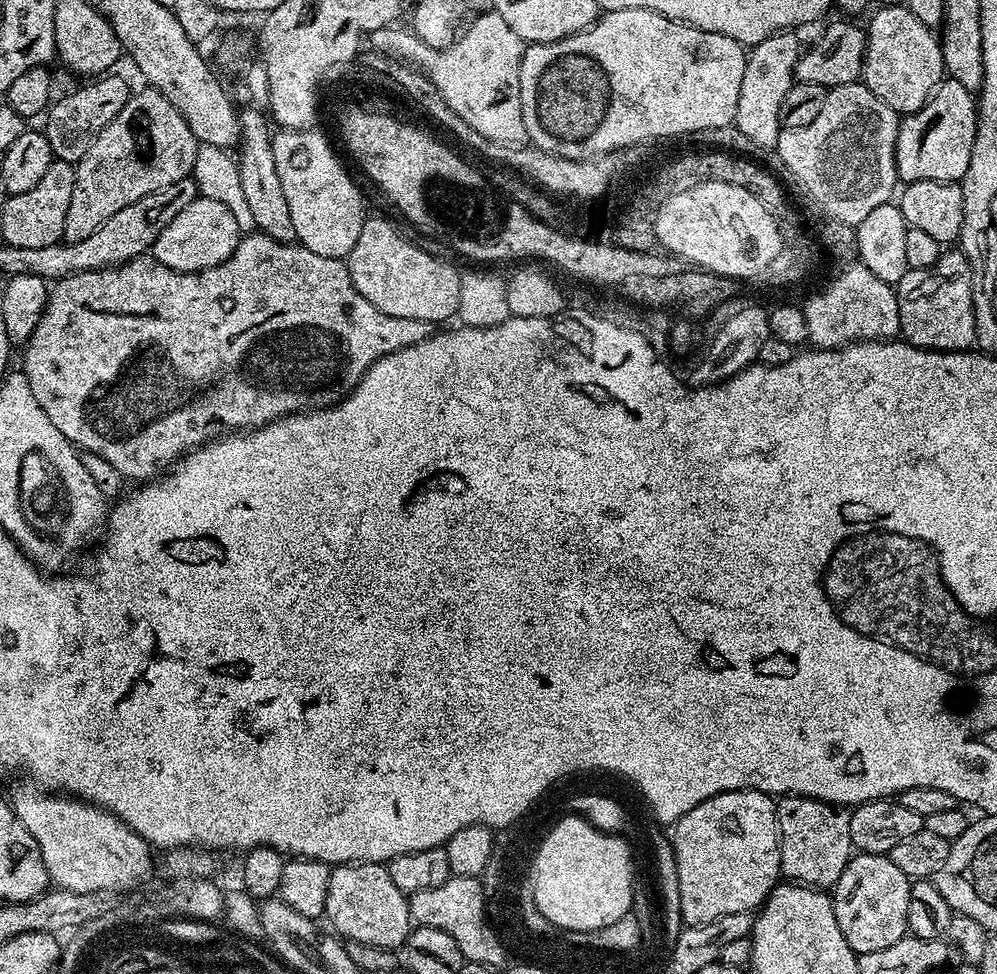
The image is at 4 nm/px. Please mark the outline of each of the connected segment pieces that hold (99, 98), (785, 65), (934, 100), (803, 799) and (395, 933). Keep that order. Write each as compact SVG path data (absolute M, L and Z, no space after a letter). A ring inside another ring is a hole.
M117 74L96 78L66 96L57 97L47 109L44 133L50 142L53 157L75 163L84 156L92 140L114 120L132 93L131 86Z
M792 30L773 32L770 38L751 45L747 53L746 70L742 74L742 91L738 94L738 110L734 128L760 148L775 149L780 137L778 109L786 90L790 90L796 74L796 63L802 51L802 43Z
M945 78L917 112L907 113L901 119L896 139L896 174L904 184L913 184L919 180L950 184L963 180L966 166L970 166L970 150L974 150L977 103L977 97L970 90L966 90L962 82Z
M785 796L776 805L776 821L780 827L780 870L785 881L793 884L802 884L806 888L818 888L821 890L831 890L835 888L838 878L842 878L842 870L846 870L846 866L852 861L854 849L852 847L852 839L850 838L850 818L851 811L847 807L827 804L821 800L815 800L809 796Z
M341 864L332 868L330 888L326 890L324 916L329 920L331 931L345 941L366 942L366 946L382 946L399 949L408 938L413 927L412 916L408 913L408 897L394 886L384 864Z

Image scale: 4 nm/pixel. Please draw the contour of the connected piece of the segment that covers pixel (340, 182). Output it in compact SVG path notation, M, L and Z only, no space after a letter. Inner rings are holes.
M280 130L272 137L272 149L296 240L314 250L314 254L335 260L347 258L354 250L354 242L358 242L358 234L362 234L366 219L364 200L327 138L320 130Z

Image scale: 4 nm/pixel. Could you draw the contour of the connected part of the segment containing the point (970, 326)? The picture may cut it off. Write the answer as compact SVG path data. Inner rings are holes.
M952 250L941 251L938 262L934 262L934 266L930 266L929 268L909 267L905 276L894 285L896 297L898 298L900 332L907 343L918 346L919 348L929 348L932 352L967 352L976 342L976 331L974 330L974 302L972 301L972 271L970 270L970 262L965 258L963 252L959 250L953 250L953 252L948 251Z

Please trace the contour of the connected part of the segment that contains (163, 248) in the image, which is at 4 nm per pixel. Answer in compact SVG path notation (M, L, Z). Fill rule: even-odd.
M200 196L190 202L190 206L182 210L182 214L174 217L162 230L162 234L158 234L150 254L158 262L162 262L162 266L170 266L170 270L197 272L226 262L226 258L230 258L230 254L236 249L237 239L238 231L230 210L222 202Z

